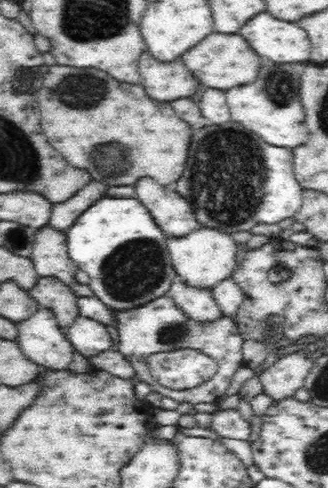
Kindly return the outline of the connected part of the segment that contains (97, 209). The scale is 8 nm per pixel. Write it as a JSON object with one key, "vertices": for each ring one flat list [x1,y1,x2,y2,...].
{"vertices":[[101,197,76,218,74,225,66,231,65,239,68,256,73,264,88,275,92,292,113,311,133,309,145,305,148,301,163,297,178,280,171,265,166,237,164,233,160,233,160,229,156,229,156,222,152,221,150,213,138,199]]}

